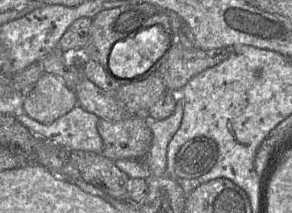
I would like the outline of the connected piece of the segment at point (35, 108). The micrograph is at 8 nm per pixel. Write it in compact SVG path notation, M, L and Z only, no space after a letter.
M43 73L26 93L23 112L41 124L51 124L77 105L75 90L51 73Z

